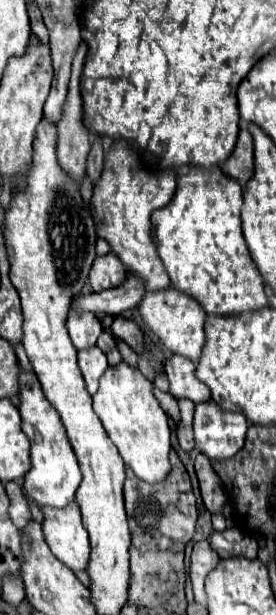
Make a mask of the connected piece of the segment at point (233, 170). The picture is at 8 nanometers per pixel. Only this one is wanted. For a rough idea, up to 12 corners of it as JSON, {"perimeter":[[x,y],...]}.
{"perimeter":[[246,127],[222,173],[242,187],[254,175],[254,145]]}

